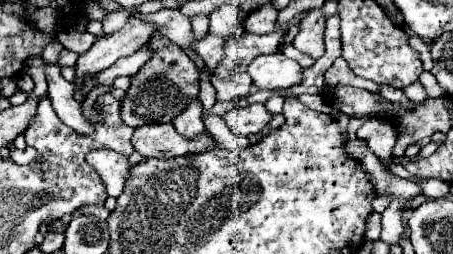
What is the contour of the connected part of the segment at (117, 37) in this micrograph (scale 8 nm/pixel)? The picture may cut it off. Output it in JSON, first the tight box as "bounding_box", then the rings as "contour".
{"bounding_box":[75,16,155,90],"contour":[[[131,16],[121,30],[117,30],[111,36],[99,38],[77,60],[75,90],[81,88],[81,76],[85,76],[89,72],[91,74],[93,72],[101,72],[101,70],[109,68],[111,64],[115,64],[119,58],[131,56],[133,52],[137,52],[137,48],[141,48],[143,44],[149,42],[149,38],[155,32],[153,28],[155,28],[155,24],[151,24],[147,20],[141,20],[137,16]]]}

